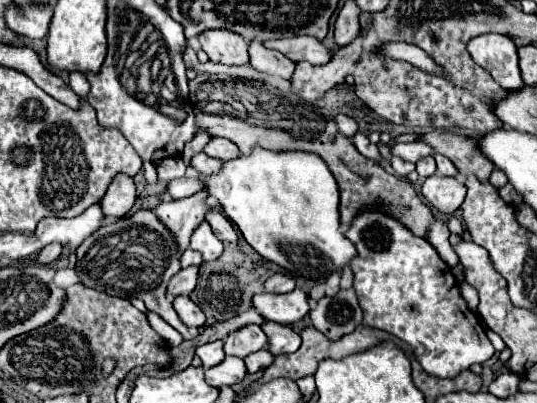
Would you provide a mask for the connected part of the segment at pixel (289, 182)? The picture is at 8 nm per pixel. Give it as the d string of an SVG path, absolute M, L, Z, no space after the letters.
M255 147L251 155L241 155L227 161L217 177L207 177L209 195L217 197L225 215L239 227L247 243L267 261L301 275L305 279L323 283L331 273L341 273L345 265L357 255L355 245L341 231L339 219L339 187L333 173L313 153L275 153Z

